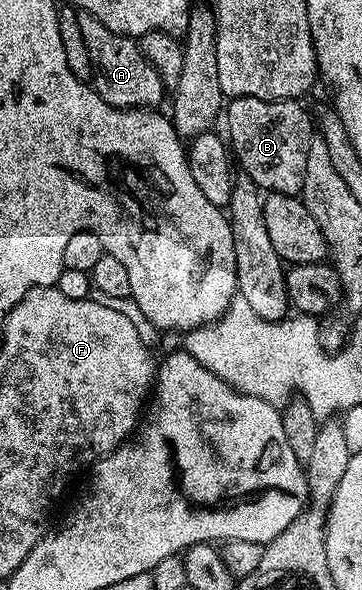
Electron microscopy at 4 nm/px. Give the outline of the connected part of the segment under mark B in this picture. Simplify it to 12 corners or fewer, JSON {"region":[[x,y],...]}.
{"region":[[291,99],[228,100],[228,144],[262,192],[301,194],[314,120]]}

